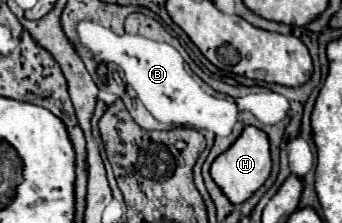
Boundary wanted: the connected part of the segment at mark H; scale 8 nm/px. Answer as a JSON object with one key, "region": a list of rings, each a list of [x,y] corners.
{"region":[[[246,125],[244,131],[240,133],[240,137],[224,153],[220,153],[220,157],[216,157],[216,161],[212,161],[212,165],[210,165],[212,179],[216,181],[216,185],[220,185],[220,191],[234,205],[250,199],[256,193],[256,189],[260,189],[260,185],[264,185],[270,171],[272,171],[270,139],[262,129],[258,129],[254,125]]]}

